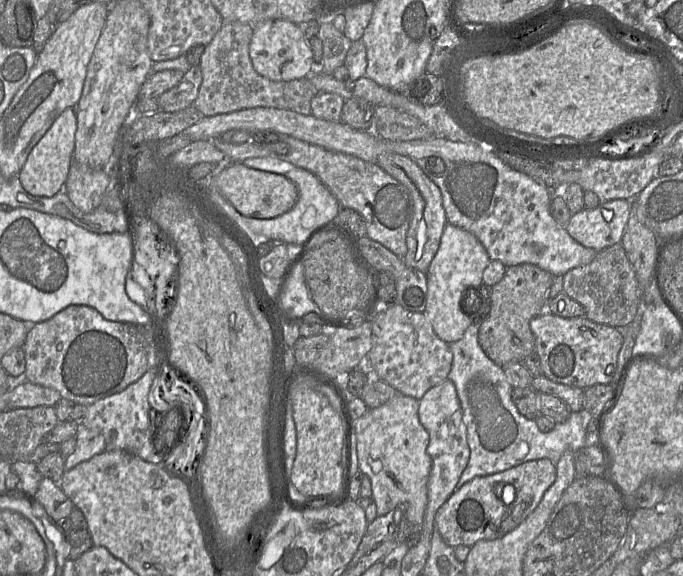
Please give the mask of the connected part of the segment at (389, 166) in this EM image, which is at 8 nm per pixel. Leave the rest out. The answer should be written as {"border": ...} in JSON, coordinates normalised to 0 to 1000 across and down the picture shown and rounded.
{"border":[[[565,266],[551,283],[565,300],[594,323],[603,342],[603,382],[594,410],[596,439],[592,455],[606,467],[625,472],[638,443],[650,396],[656,387],[643,325],[599,273],[581,266]]]}

